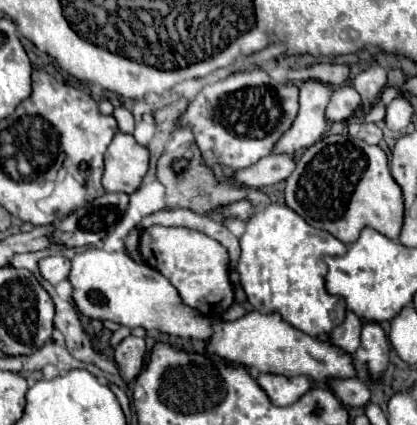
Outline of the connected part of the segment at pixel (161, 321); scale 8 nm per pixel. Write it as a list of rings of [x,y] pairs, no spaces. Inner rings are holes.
[[[91,248],[75,254],[71,262],[69,282],[73,284],[73,300],[81,314],[97,320],[111,320],[127,328],[141,326],[145,330],[159,330],[167,336],[197,340],[211,338],[211,324],[219,318],[203,316],[201,312],[195,312],[195,308],[187,308],[175,286],[161,272],[135,262],[125,250],[107,252]]]

